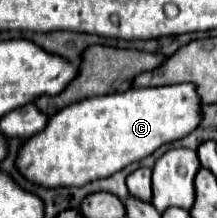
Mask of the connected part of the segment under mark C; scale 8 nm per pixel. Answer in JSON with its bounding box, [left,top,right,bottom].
[17,83,201,187]

